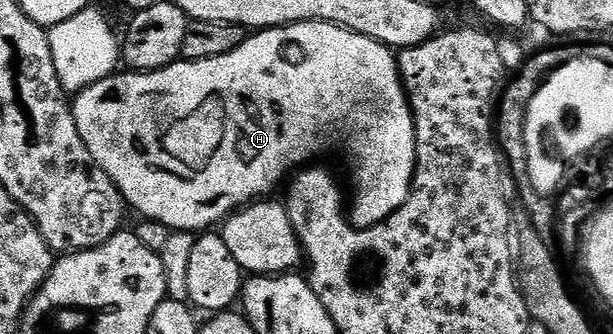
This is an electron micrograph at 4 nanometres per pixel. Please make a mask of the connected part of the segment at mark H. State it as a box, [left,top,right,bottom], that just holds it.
[72,23,418,232]

